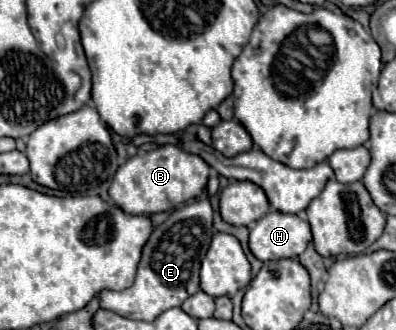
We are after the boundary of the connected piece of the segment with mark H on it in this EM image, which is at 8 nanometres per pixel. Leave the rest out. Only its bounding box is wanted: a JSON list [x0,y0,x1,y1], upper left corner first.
[248,211,312,261]

